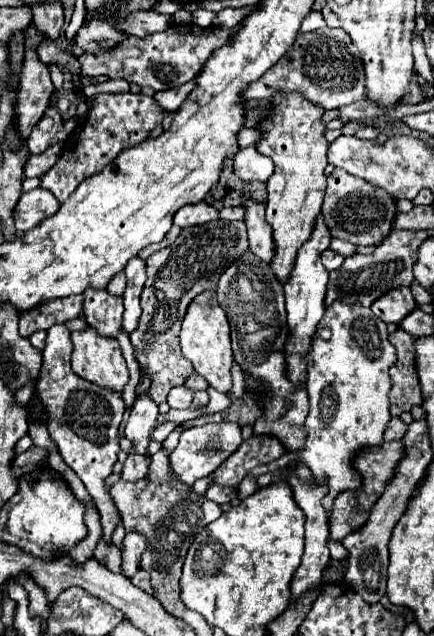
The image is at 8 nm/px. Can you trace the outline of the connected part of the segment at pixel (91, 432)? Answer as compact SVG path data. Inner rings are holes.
M53 325L47 331L37 393L45 403L47 411L51 413L51 421L47 423L47 431L51 439L57 443L65 463L77 473L77 477L83 481L89 495L93 497L101 513L103 537L111 537L121 515L113 497L107 491L105 479L113 473L113 465L121 449L117 431L123 419L125 405L121 397L115 397L115 393L107 393L107 389L99 389L99 385L91 385L89 381L77 377L71 369L71 353L73 353L71 331L65 325Z

